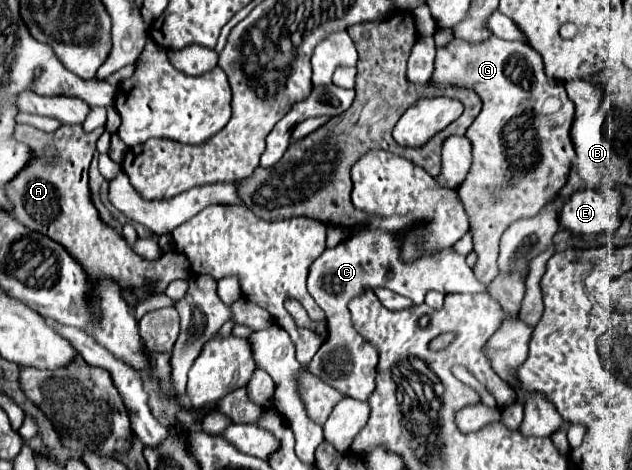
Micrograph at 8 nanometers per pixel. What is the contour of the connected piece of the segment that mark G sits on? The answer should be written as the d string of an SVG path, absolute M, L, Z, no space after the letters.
M497 36L487 42L467 42L453 38L447 46L437 48L435 72L431 78L437 86L463 86L477 92L483 100L483 110L471 124L467 138L473 144L473 182L459 186L459 198L465 204L469 222L473 226L473 250L479 260L473 268L475 276L483 284L491 284L499 274L499 238L505 228L519 218L533 218L545 202L549 202L567 182L571 160L575 158L573 142L569 136L575 106L567 98L565 86L559 80L551 80L543 70L541 56L523 42L507 42Z

